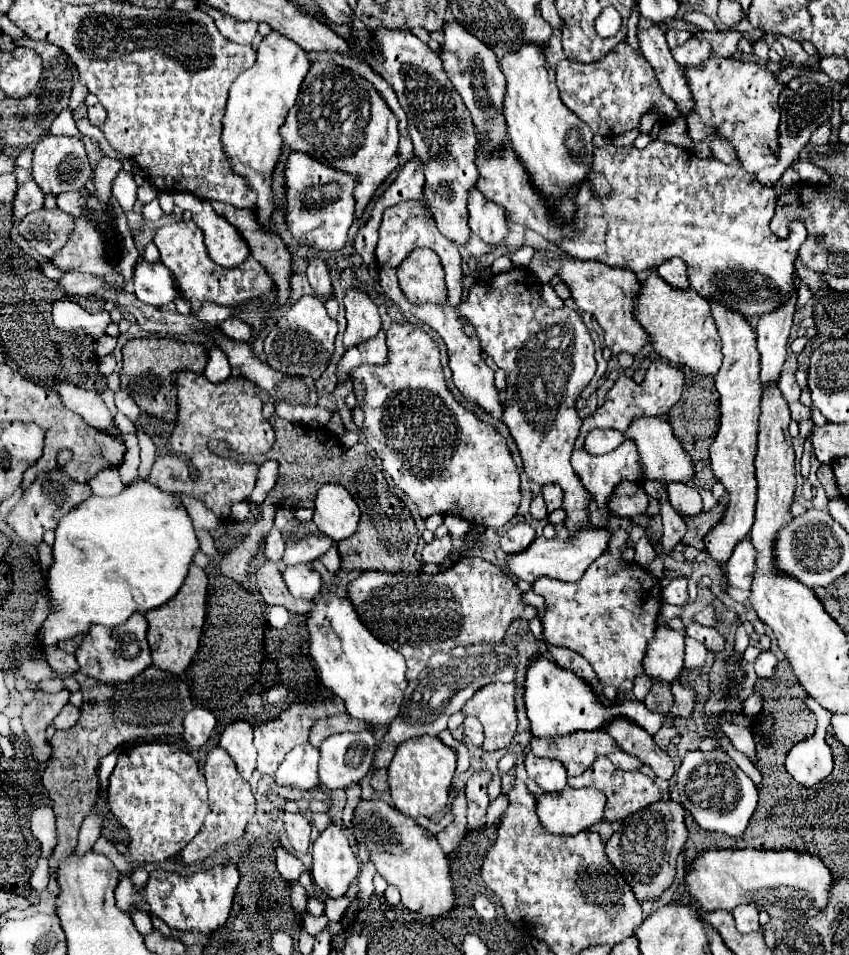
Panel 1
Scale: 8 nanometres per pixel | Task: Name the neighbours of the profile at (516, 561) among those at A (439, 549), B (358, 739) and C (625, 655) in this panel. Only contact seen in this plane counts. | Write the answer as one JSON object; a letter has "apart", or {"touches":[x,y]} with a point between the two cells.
{"A":"apart","B":"apart","C":{"touches":[583,572]}}

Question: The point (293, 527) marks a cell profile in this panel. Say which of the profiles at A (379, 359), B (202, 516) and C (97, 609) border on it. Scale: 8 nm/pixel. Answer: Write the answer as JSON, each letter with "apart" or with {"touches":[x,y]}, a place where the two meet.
{"A":"apart","B":"apart","C":"apart"}

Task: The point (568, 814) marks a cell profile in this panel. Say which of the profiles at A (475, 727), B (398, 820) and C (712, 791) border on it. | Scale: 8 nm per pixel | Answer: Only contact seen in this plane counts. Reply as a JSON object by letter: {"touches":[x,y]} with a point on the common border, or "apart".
{"A":"apart","B":"apart","C":"apart"}

